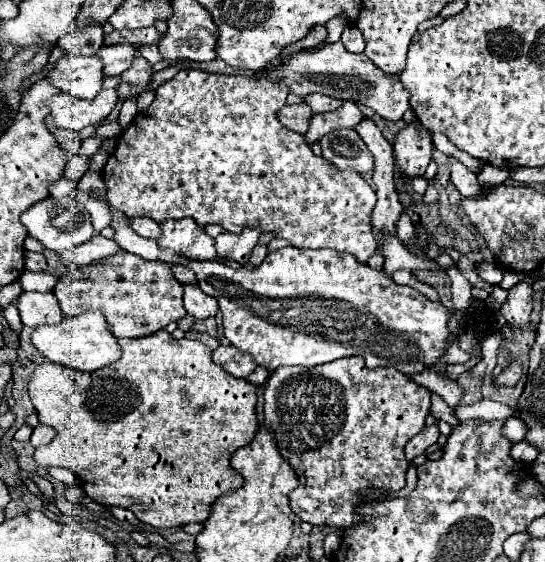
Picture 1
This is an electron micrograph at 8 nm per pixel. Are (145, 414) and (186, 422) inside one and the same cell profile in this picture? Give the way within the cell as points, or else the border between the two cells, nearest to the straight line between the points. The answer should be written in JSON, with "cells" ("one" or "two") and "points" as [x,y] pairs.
{"cells":"one","points":[[167,411]]}

